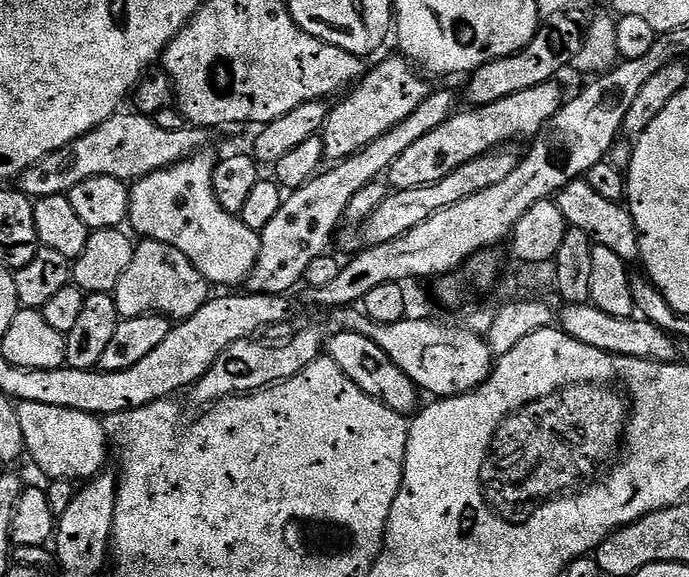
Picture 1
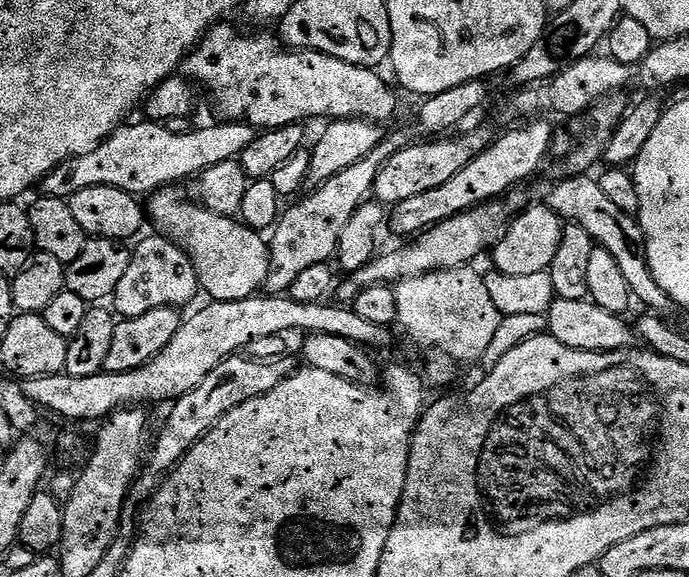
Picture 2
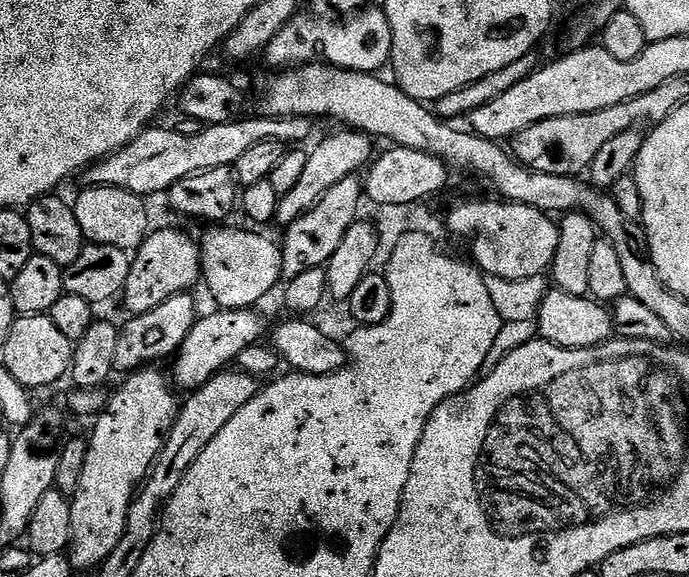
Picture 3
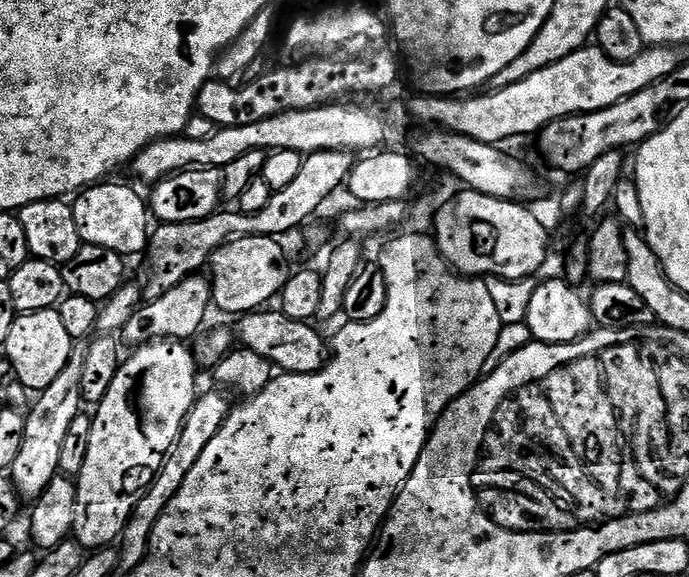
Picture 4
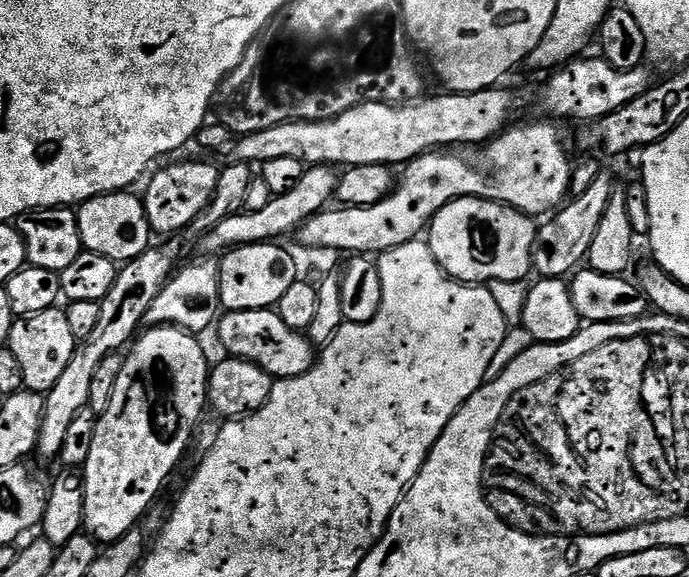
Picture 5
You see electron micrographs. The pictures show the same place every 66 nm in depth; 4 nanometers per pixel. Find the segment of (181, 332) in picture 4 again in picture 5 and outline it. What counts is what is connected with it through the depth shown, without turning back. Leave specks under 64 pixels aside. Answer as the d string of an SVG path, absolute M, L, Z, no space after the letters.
M200 259L204 260L198 261L197 264L186 265L187 263L185 263L168 281L168 285L161 290L158 298L154 298L150 310L146 310L144 315L144 324L148 328L171 326L182 328L193 334L201 334L200 332L206 331L211 324L213 327L217 323L222 312L220 306L220 266L215 259Z

